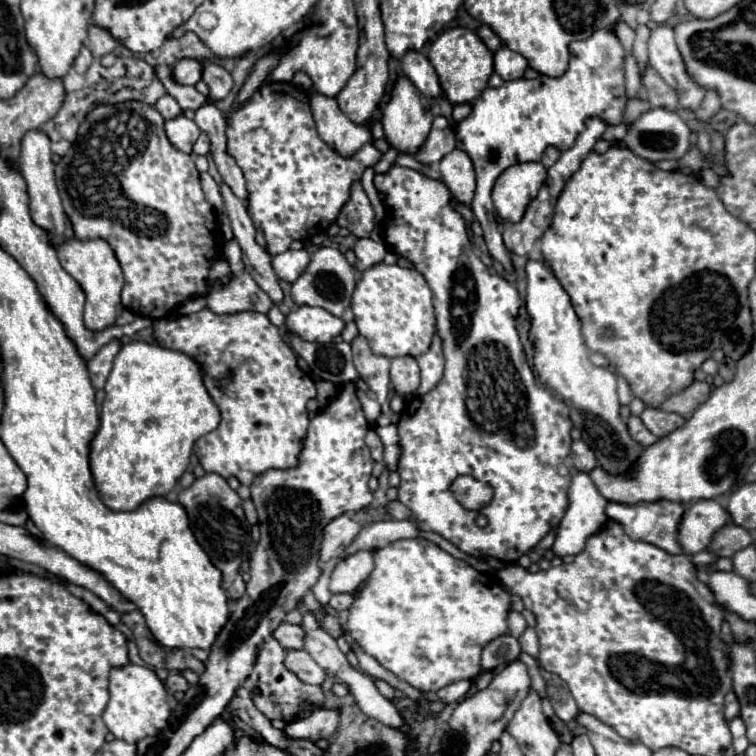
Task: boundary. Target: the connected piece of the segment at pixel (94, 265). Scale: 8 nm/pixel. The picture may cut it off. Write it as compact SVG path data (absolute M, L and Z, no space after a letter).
M66 240L58 248L58 260L62 268L80 284L80 288L86 294L86 306L84 306L84 326L92 332L100 332L116 322L118 310L120 310L120 292L124 284L122 268L112 252L112 248L104 240Z

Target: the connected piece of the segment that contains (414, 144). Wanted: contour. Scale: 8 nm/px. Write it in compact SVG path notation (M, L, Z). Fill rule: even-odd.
M400 76L400 78L394 82L394 86L392 86L390 100L388 100L386 108L382 110L382 124L384 124L386 140L388 140L396 150L414 154L414 152L418 152L418 148L420 148L422 142L426 140L426 136L428 136L428 132L430 132L430 126L432 126L432 120L434 120L434 114L430 112L428 98L426 98L406 76Z

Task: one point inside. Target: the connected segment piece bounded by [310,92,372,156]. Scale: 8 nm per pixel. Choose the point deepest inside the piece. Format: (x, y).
(334, 128)

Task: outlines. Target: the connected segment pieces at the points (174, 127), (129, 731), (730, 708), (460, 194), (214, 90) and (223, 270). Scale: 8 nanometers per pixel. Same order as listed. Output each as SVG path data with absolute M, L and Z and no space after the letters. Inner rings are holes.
M184 114L176 116L176 118L170 118L164 122L164 128L166 128L166 136L168 140L182 152L190 154L190 148L194 144L194 140L200 136L200 130L198 126L194 124L194 120L188 120Z
M128 662L122 668L112 668L108 682L110 702L104 710L104 724L118 740L136 744L138 740L154 736L154 732L166 728L170 718L170 706L166 702L166 688L154 670Z
M728 692L726 698L724 698L724 718L730 722L732 718L738 716L738 712L740 712L740 708L738 708L738 700L736 700L736 696L734 696L732 692Z
M452 150L440 160L440 174L452 196L462 202L470 204L474 198L474 188L476 188L476 178L474 178L474 168L472 160L464 150Z
M202 60L202 80L208 84L210 98L214 98L214 100L226 98L234 84L232 76L222 66L218 66L210 60Z
M219 259L218 262L211 268L209 273L209 279L215 280L222 278L230 273L230 266L225 259Z

